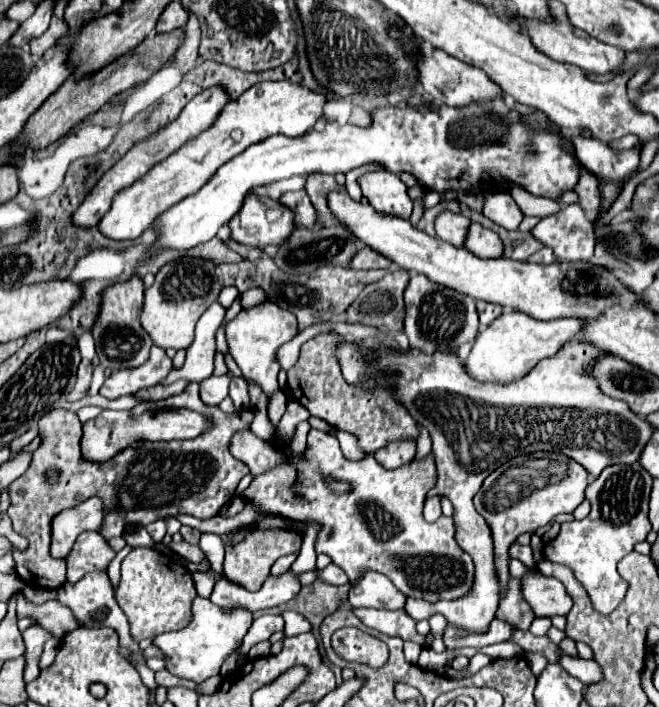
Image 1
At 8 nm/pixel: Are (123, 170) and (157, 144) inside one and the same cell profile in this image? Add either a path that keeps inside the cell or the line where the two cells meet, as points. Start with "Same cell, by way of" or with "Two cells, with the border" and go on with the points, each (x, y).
Same cell, by way of (149, 148)

